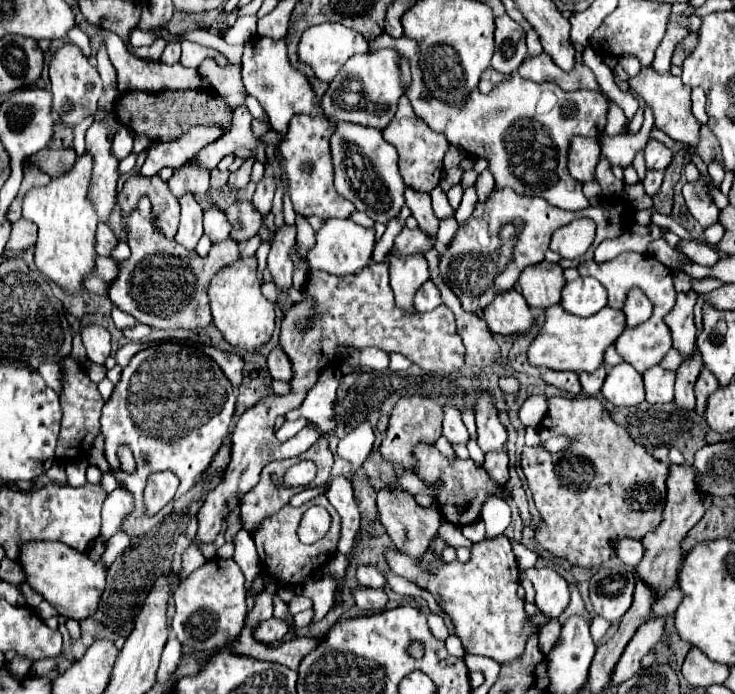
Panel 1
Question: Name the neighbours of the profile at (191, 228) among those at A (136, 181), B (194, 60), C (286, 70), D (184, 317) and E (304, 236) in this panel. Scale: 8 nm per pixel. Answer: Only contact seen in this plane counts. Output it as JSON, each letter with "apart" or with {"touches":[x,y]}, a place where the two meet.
{"A":{"touches":[178,218]},"B":"apart","C":"apart","D":{"touches":[183,245]},"E":"apart"}

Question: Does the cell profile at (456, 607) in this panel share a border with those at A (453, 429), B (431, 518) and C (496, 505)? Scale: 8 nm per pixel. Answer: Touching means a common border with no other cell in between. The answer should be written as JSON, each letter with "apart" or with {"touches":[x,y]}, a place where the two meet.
{"A":"apart","B":{"touches":[406,551]},"C":{"touches":[494,537]}}

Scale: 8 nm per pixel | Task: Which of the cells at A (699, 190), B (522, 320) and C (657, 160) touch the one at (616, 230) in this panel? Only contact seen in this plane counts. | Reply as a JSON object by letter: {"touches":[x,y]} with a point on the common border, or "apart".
{"A":"apart","B":{"touches":[496,296]},"C":"apart"}

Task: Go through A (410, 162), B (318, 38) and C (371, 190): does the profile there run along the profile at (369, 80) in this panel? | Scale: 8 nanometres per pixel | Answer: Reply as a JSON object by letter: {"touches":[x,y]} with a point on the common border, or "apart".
{"A":{"touches":[394,113]},"B":{"touches":[345,62]},"C":{"touches":[357,123]}}

